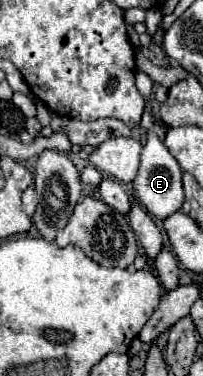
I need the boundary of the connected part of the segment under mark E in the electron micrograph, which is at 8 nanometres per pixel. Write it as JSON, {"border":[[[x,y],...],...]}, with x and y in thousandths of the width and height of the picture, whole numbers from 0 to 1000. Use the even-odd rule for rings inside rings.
{"border":[[[734,348],[734,370],[704,391],[704,407],[695,407],[695,444],[685,444],[685,460],[655,481],[655,497],[665,497],[665,524],[675,535],[764,577],[764,582],[823,582],[833,572],[852,572],[852,561],[882,561],[892,545],[901,545],[901,492],[892,492],[892,444],[882,434],[862,428],[862,418],[823,402],[823,391],[783,375],[783,364]]]}

